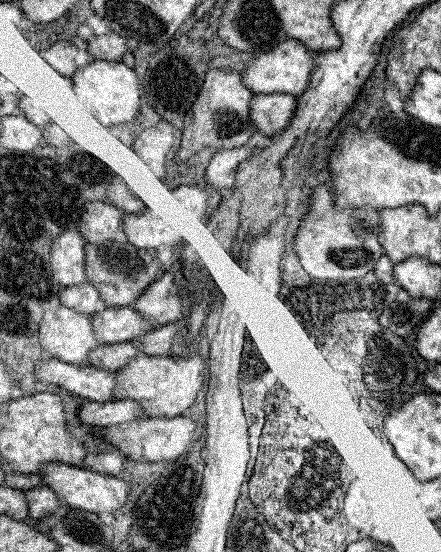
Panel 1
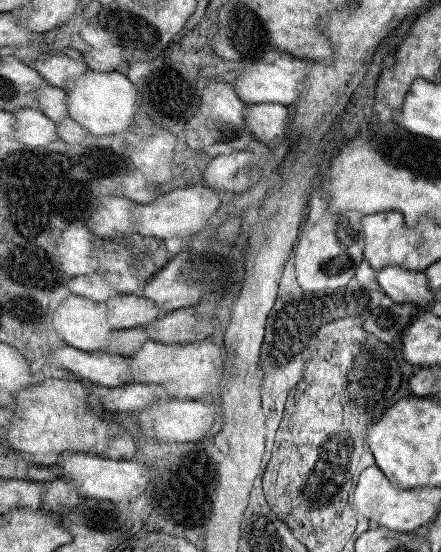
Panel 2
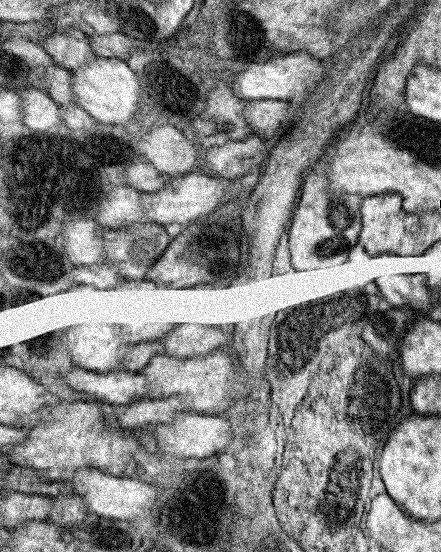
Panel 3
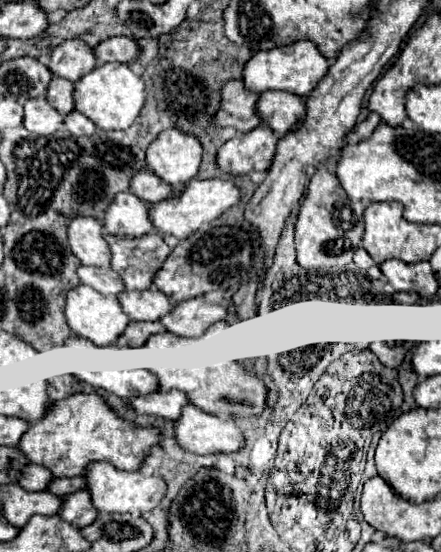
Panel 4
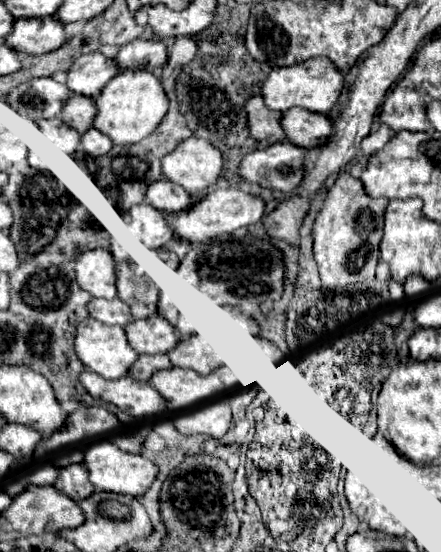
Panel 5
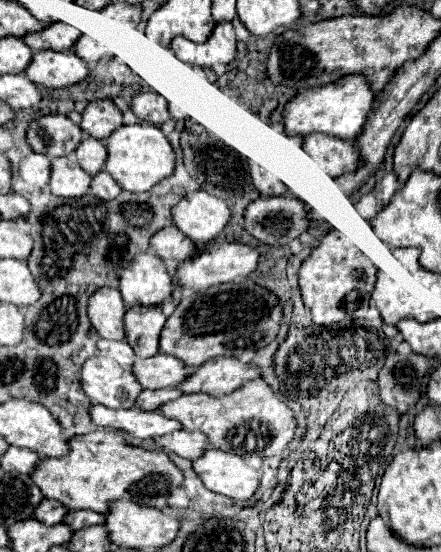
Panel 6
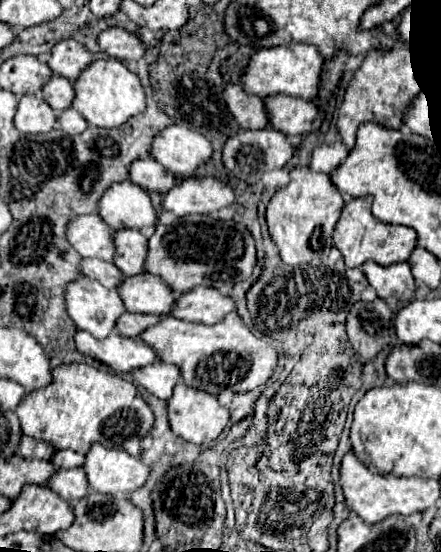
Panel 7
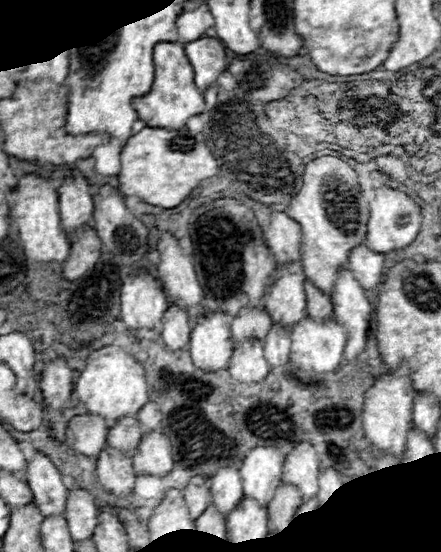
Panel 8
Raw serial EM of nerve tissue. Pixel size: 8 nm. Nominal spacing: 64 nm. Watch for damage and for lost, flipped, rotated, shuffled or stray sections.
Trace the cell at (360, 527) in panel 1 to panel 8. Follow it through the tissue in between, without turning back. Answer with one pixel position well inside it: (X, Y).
(420, 29)

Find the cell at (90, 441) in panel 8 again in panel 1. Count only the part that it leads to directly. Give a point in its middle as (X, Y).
(64, 58)

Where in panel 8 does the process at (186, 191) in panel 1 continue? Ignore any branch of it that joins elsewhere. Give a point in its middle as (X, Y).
(176, 271)

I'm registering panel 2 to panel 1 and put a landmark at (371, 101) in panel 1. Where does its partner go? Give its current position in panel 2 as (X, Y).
(360, 109)

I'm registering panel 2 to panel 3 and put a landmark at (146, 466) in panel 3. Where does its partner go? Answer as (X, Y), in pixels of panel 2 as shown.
(145, 449)

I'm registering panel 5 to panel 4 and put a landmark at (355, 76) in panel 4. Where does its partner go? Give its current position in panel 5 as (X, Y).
(369, 87)

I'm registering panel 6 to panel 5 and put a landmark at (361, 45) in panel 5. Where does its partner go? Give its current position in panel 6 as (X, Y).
(398, 57)

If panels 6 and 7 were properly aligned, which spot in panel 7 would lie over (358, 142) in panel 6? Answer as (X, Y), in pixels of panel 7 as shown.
(306, 99)

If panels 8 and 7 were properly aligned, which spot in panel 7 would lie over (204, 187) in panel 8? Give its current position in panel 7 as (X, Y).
(276, 247)

